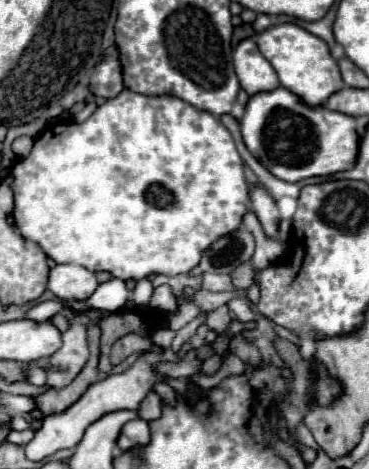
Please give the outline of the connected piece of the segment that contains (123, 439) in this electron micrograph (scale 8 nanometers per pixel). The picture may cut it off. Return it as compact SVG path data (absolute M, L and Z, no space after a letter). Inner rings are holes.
M140 418L128 422L118 436L120 452L128 452L132 446L146 446L148 442L150 442L150 426L146 420Z

